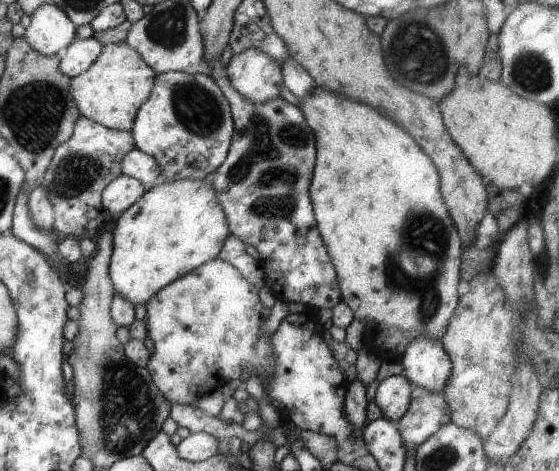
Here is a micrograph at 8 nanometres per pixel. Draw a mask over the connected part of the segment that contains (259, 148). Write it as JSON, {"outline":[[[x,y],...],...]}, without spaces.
{"outline":[[[220,55],[212,59],[209,66],[209,75],[226,97],[233,119],[234,131],[226,159],[215,169],[216,175],[211,182],[212,189],[216,191],[216,199],[224,211],[229,233],[240,239],[253,252],[264,271],[265,285],[275,299],[288,303],[300,301],[307,307],[312,306],[319,310],[334,307],[341,300],[338,280],[330,255],[316,227],[308,193],[315,164],[314,132],[306,125],[297,106],[280,97],[264,103],[246,101],[230,87],[225,68],[220,67]]]}

